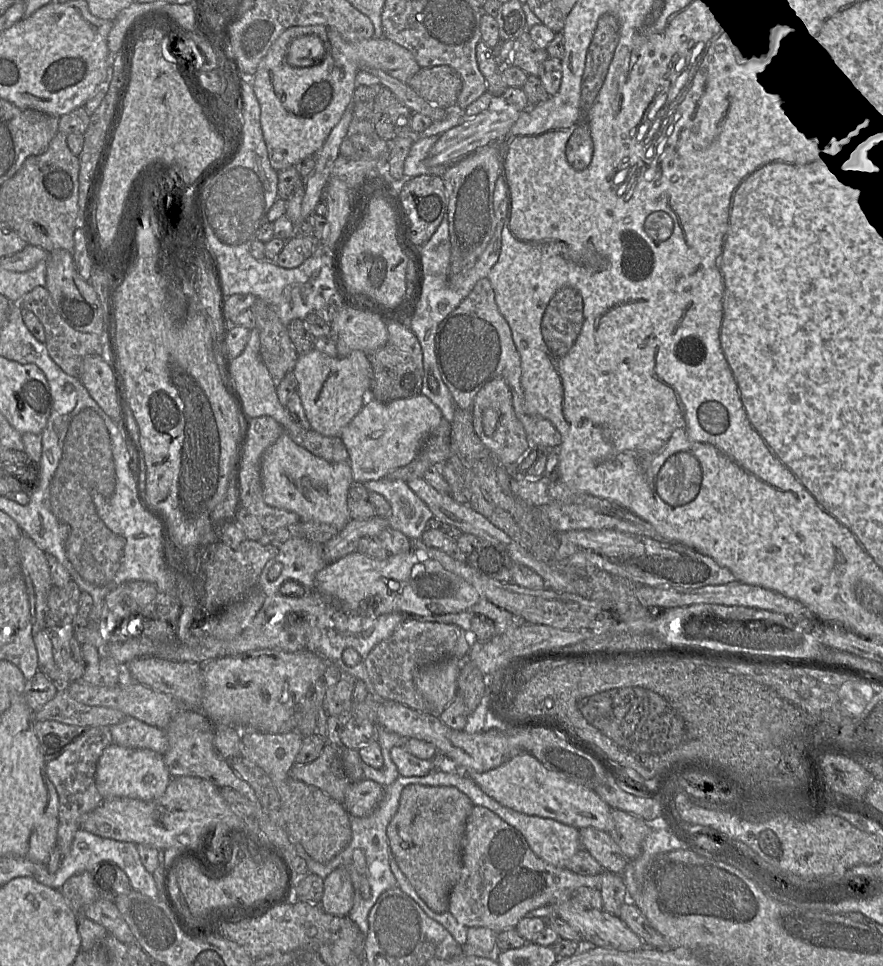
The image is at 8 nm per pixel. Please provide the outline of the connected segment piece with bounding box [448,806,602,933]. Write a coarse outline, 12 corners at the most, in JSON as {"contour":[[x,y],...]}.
{"contour":[[482,806],[467,819],[448,912],[514,929],[534,910],[599,890],[535,855]]}

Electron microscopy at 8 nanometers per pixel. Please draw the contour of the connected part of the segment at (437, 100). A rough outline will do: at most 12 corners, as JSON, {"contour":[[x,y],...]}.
{"contour":[[452,67],[421,68],[407,85],[429,103],[456,105],[463,82]]}

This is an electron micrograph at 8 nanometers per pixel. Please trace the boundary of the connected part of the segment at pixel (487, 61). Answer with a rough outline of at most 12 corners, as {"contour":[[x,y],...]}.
{"contour":[[480,41],[476,59],[487,91],[502,98],[508,88],[492,48]]}

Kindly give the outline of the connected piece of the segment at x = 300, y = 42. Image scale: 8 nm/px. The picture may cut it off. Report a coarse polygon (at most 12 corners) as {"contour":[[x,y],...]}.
{"contour":[[314,34],[294,39],[287,51],[293,67],[310,67],[325,57]]}

